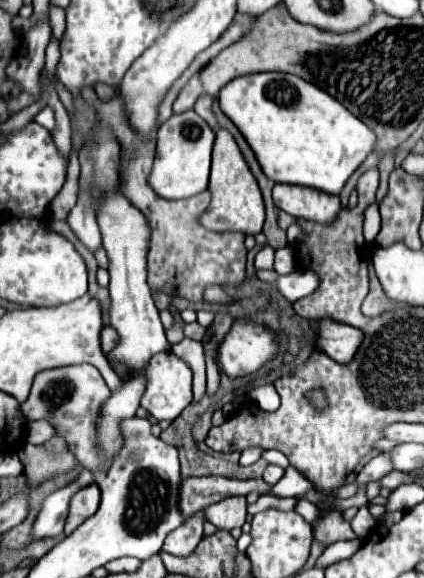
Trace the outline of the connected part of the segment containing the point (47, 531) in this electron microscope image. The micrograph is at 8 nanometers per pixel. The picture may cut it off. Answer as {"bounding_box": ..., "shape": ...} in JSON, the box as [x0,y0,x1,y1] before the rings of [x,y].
{"bounding_box":[33,469,93,539],"shape":[[[83,469],[79,479],[73,481],[71,485],[63,487],[61,491],[51,493],[45,503],[43,509],[33,525],[33,539],[45,539],[45,537],[53,537],[63,533],[63,525],[65,525],[65,517],[67,517],[67,509],[69,509],[69,501],[71,497],[81,489],[93,483],[93,473],[89,469]]]}

